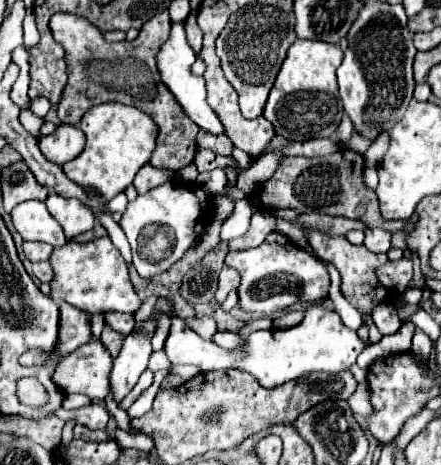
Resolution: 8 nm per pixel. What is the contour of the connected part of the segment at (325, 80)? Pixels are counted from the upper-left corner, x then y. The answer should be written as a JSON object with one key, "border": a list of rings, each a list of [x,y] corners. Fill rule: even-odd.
{"border":[[[296,39],[278,71],[270,91],[264,117],[274,125],[276,135],[290,141],[308,141],[314,137],[332,137],[342,119],[342,101],[338,95],[336,69],[342,63],[342,49],[324,41]]]}

